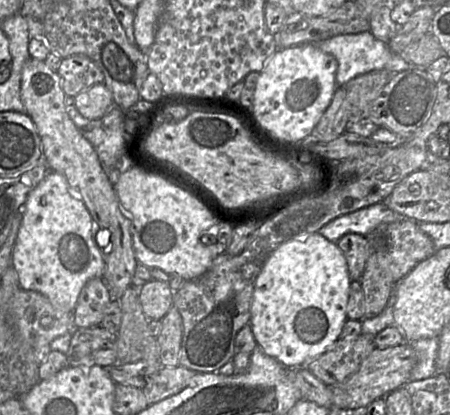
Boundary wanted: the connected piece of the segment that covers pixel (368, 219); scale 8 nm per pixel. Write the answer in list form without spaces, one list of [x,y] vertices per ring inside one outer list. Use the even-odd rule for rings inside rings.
[[[378,202],[356,211],[340,215],[322,226],[318,232],[326,239],[336,243],[347,233],[367,235],[383,223],[408,219]]]

